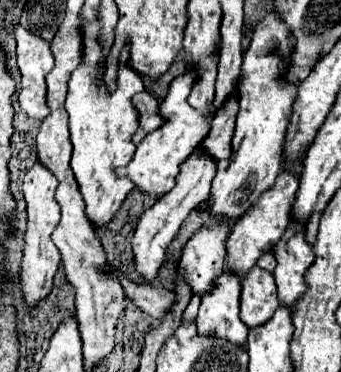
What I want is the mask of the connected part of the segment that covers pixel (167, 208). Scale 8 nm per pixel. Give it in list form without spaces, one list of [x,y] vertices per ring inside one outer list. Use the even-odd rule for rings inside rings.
[[[202,145],[194,149],[194,153],[186,159],[186,163],[180,167],[180,175],[176,177],[176,187],[172,191],[168,191],[166,195],[162,195],[154,207],[150,207],[138,221],[138,229],[132,237],[132,249],[136,255],[136,269],[148,279],[152,281],[164,261],[166,249],[170,245],[170,241],[174,239],[174,235],[178,233],[182,221],[186,219],[186,215],[190,211],[194,211],[204,199],[208,199],[210,195],[210,183],[216,175],[216,161],[210,159],[208,155],[202,155]]]

